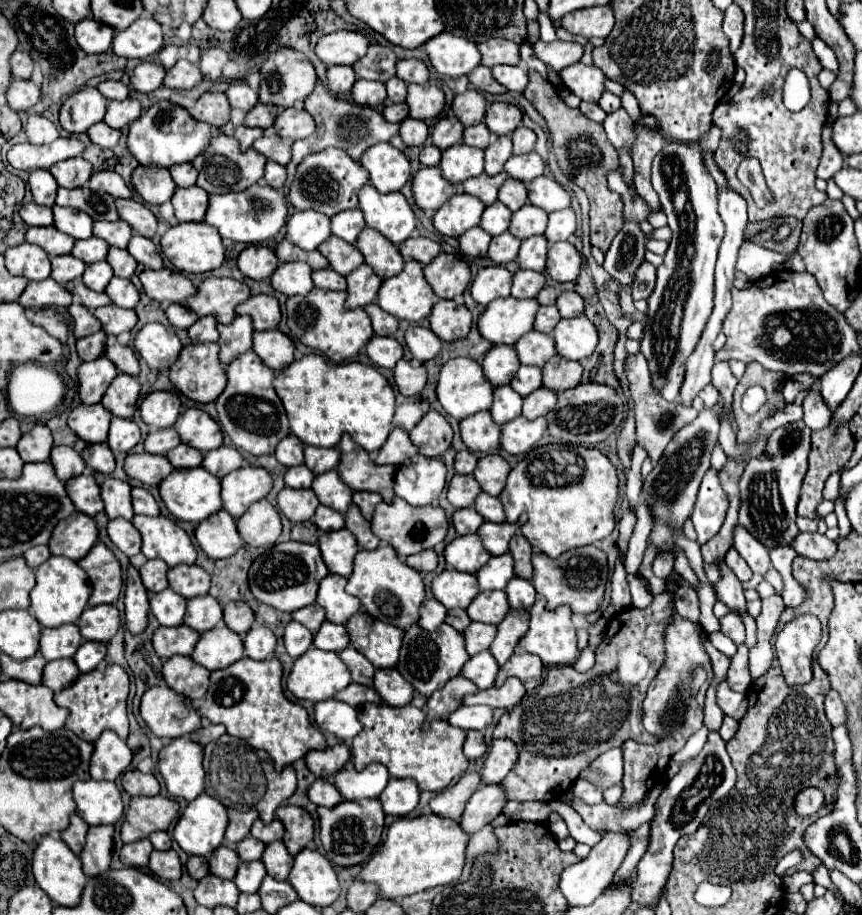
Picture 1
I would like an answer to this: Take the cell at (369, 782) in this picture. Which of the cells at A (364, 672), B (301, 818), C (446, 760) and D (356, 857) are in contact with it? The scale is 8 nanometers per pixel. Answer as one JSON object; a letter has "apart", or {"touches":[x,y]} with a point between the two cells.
{"A":"apart","B":"apart","C":{"touches":[371,763]},"D":{"touches":[360,800]}}

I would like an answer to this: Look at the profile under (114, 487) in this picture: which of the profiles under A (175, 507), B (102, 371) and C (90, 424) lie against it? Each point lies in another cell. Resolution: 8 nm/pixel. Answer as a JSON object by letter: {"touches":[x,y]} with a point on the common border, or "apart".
{"A":"apart","B":"apart","C":"apart"}

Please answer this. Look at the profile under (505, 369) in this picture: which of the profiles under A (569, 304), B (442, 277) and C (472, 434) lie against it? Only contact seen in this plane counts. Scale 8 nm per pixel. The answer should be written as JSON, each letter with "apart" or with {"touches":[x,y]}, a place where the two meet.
{"A":"apart","B":"apart","C":"apart"}

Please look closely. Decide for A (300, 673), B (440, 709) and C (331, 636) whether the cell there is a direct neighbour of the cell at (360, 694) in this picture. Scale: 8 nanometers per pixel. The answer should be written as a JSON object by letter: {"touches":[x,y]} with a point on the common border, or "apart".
{"A":{"touches":[342,689]},"B":"apart","C":"apart"}

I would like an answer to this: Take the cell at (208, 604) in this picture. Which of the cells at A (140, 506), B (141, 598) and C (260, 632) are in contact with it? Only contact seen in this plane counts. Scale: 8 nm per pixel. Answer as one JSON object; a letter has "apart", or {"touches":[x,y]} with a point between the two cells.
{"A":"apart","B":"apart","C":"apart"}

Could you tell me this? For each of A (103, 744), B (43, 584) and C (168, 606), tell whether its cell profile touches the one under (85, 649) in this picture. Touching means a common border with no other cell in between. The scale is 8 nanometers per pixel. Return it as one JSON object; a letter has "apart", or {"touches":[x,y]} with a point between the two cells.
{"A":"apart","B":"apart","C":"apart"}

